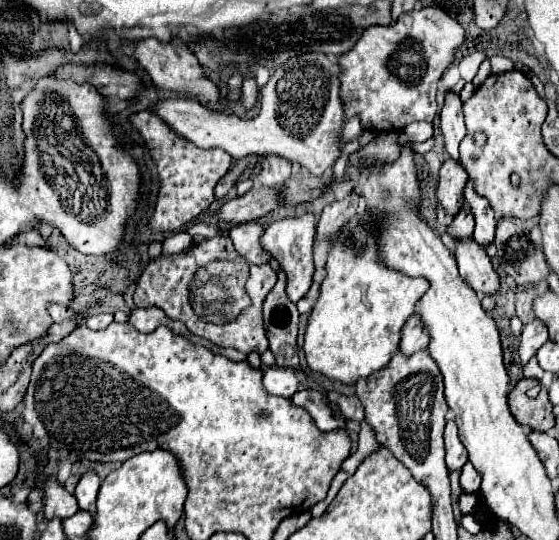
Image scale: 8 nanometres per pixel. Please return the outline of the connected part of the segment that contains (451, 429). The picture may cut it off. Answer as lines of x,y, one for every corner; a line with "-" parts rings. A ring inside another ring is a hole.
447,421
447,425
445,425
445,451
447,451
445,463
447,463
449,471
461,469
465,465
467,453
465,453
465,445
459,441
455,421

